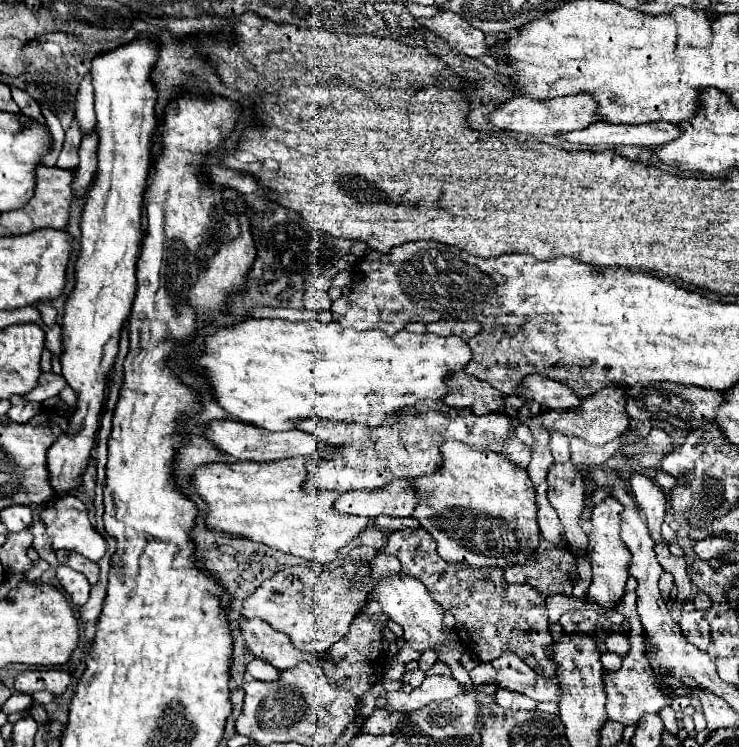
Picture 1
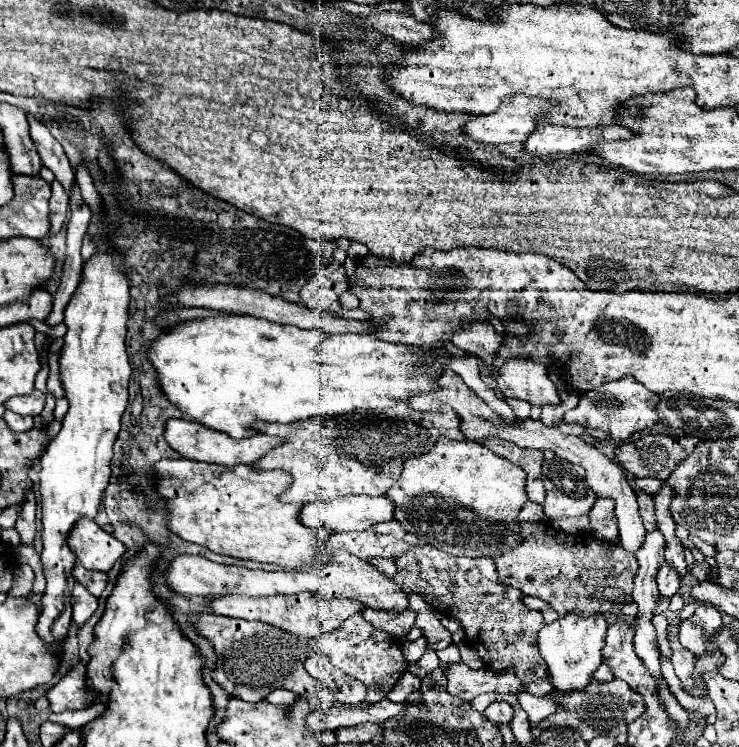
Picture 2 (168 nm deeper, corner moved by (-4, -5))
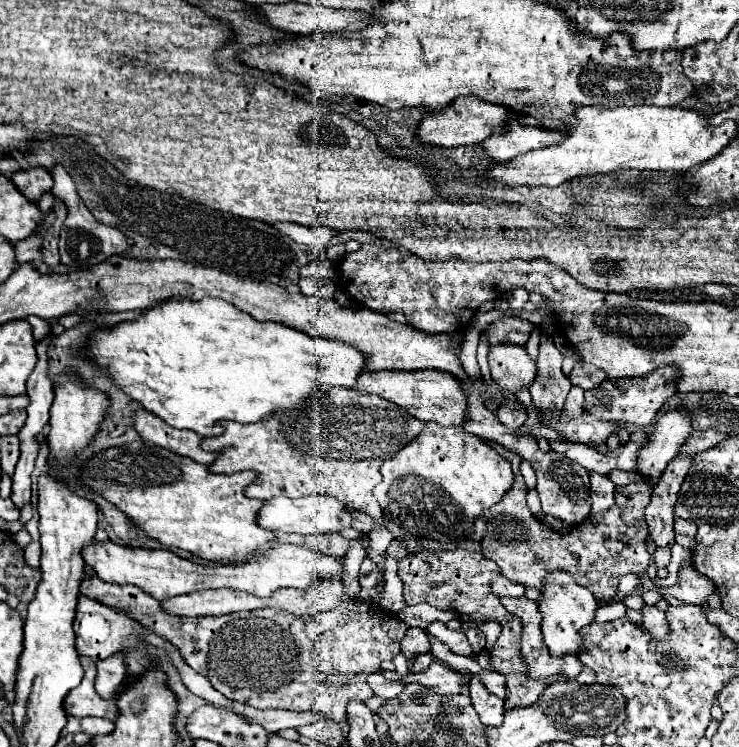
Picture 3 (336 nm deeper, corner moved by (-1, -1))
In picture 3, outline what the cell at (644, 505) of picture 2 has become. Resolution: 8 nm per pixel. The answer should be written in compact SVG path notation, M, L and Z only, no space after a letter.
M492 443L492 447L502 453L514 471L512 491L506 493L496 507L484 509L482 517L488 523L488 529L480 541L484 557L492 559L504 577L510 581L522 583L526 587L540 589L542 579L550 573L550 569L570 571L578 585L592 591L592 595L600 601L614 601L618 595L618 581L626 573L644 573L650 565L650 553L646 549L646 521L644 507L650 503L650 487L646 483L630 483L624 487L616 487L616 503L608 511L602 511L602 521L586 519L570 531L554 531L540 519L536 519L526 507L526 483L520 475L522 457L506 447Z

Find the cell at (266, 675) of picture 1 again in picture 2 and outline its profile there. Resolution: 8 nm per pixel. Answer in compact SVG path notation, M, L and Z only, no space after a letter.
M273 689L267 695L267 701L277 703L277 705L289 705L289 703L293 703L293 699L295 699L295 693L289 689Z

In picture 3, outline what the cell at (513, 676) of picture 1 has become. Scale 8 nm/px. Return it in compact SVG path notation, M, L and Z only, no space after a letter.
M432 663L426 671L420 673L408 673L400 681L402 685L418 683L422 687L432 689L438 695L450 695L450 693L460 693L460 689L468 683L470 677L462 675L460 671L452 671L444 667L442 663Z

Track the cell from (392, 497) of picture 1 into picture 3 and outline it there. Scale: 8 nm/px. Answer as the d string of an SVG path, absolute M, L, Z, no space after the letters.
M308 495L308 497L272 497L264 503L264 507L258 513L258 525L262 529L274 531L274 533L298 533L298 535L314 535L314 533L334 533L344 527L350 527L354 521L354 515L346 511L344 503L338 503L338 499L330 495Z

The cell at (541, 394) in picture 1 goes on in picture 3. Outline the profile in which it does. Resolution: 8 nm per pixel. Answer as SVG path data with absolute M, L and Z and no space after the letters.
M494 345L488 353L492 379L510 393L530 387L536 377L536 363L520 345Z

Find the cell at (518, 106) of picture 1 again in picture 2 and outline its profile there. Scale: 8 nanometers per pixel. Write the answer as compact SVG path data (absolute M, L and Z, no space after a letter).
M515 95L513 99L505 99L495 113L489 115L473 115L463 131L473 139L473 141L483 141L483 143L513 143L513 141L525 141L537 127L537 117L545 115L551 111L551 101L541 99L541 97L525 97L525 95Z

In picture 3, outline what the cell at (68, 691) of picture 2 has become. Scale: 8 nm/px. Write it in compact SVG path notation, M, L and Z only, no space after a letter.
M80 657L80 663L84 667L84 679L82 683L72 689L64 701L64 709L68 715L74 717L104 717L110 721L116 721L118 717L118 693L112 699L102 699L94 689L96 679L96 661Z

